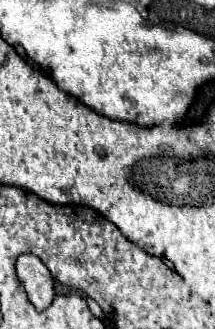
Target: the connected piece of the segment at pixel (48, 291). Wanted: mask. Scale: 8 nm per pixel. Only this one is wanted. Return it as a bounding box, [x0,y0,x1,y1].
[16,255,56,311]

